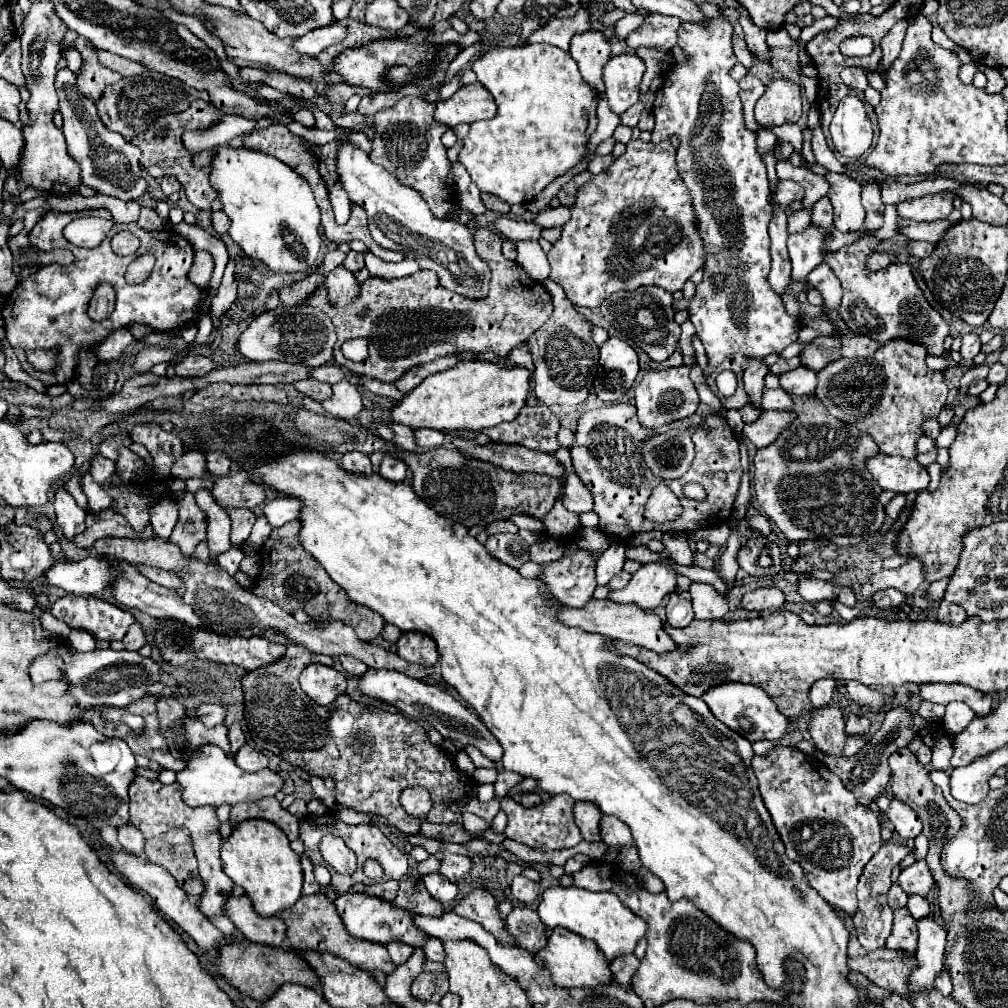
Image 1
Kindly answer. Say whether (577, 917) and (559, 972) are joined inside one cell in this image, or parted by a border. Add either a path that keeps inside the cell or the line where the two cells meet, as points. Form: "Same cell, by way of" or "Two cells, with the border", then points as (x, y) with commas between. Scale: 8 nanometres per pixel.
Two cells, with the border (547, 929), (561, 926), (563, 929), (578, 934), (578, 936), (594, 941), (601, 955), (605, 957), (605, 961), (609, 963)

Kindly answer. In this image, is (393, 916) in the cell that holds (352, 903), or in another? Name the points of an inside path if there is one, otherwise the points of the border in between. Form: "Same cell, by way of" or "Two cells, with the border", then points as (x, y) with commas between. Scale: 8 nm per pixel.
Same cell, by way of (357, 912)

